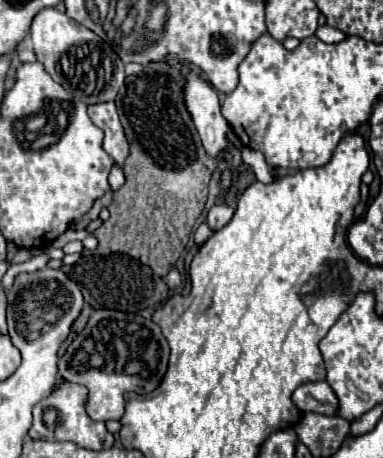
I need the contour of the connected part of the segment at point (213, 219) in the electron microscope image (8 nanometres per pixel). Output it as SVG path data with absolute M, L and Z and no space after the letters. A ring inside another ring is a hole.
M216 204L208 212L206 222L210 224L212 230L220 230L220 228L224 228L232 220L232 216L234 216L234 208L230 208L228 204Z

